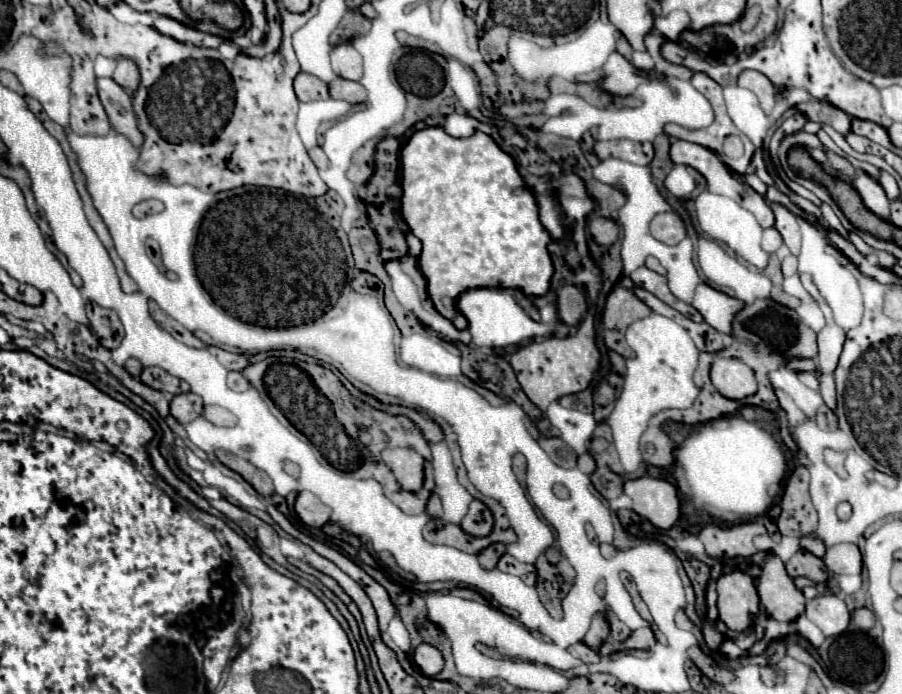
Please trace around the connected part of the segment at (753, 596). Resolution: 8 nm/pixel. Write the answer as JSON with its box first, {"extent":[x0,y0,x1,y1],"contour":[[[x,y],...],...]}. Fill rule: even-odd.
{"extent":[717,569,759,631],"contour":[[[735,569],[717,579],[717,593],[719,619],[733,631],[745,631],[759,611],[759,595],[753,579]]]}

